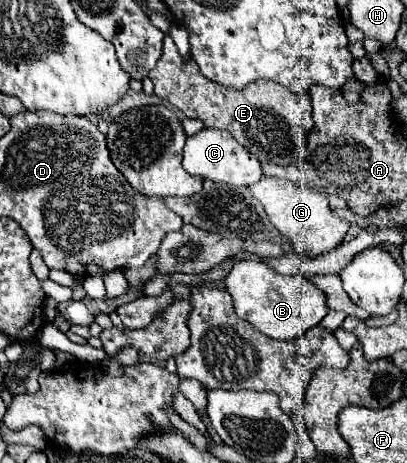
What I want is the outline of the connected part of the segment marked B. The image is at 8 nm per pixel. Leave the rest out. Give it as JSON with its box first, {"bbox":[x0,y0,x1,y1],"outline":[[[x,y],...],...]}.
{"bbox":[225,261,329,341],"outline":[[[239,261],[225,279],[225,287],[235,301],[237,317],[249,321],[255,329],[281,341],[295,339],[315,327],[329,311],[327,295],[301,275],[281,275],[267,263]]]}

